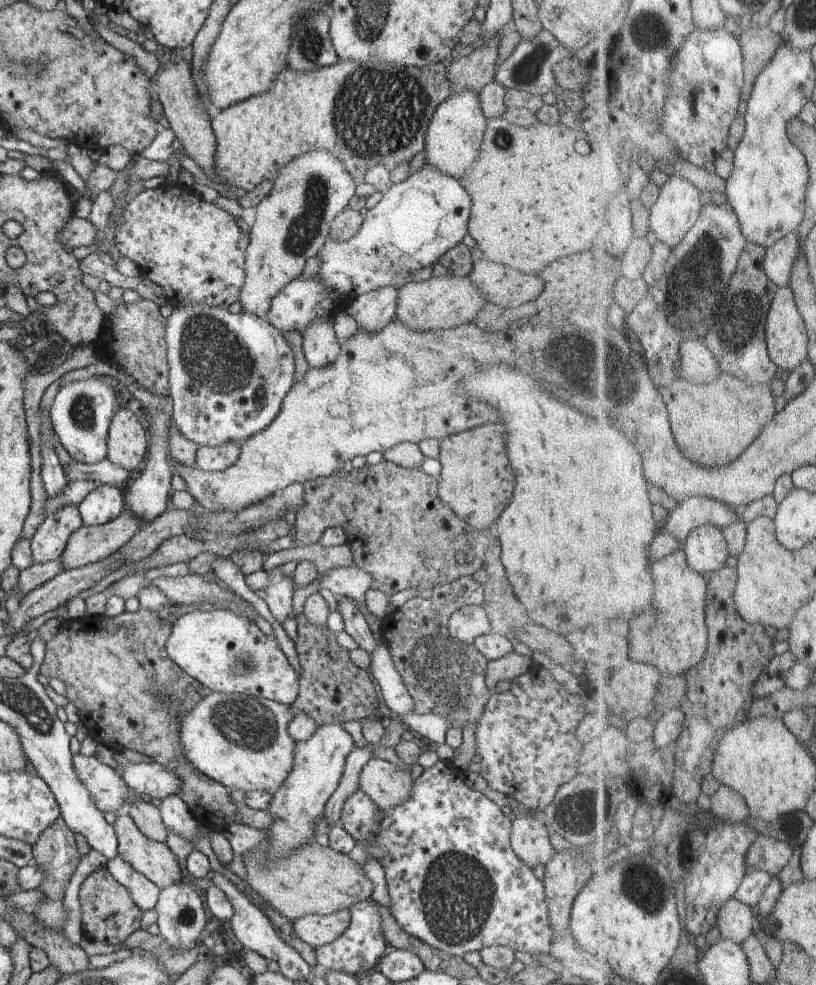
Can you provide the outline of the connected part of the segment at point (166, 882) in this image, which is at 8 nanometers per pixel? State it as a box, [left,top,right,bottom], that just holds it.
[113,815,182,889]

